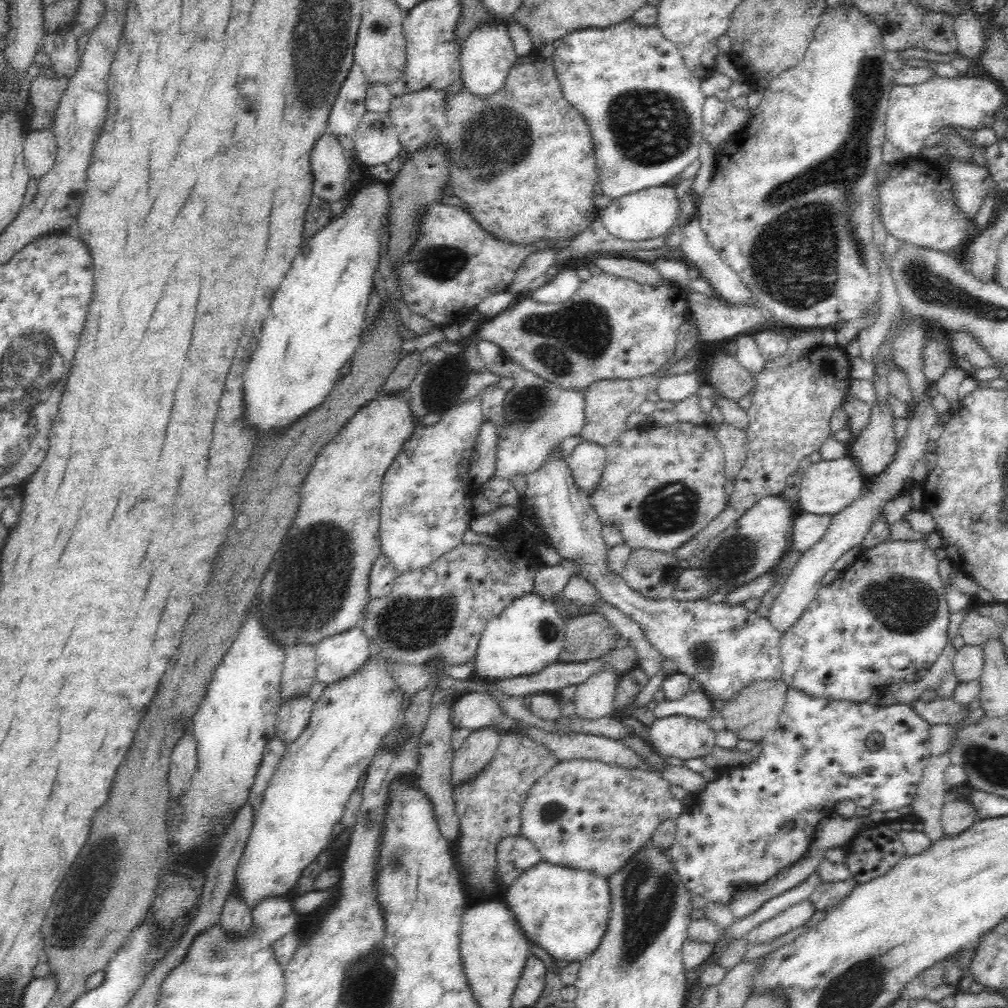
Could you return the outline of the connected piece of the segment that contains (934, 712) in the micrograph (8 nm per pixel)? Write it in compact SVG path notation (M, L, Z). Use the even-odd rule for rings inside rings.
M939 696L930 702L924 702L918 698L910 705L922 719L928 721L931 725L948 723L954 726L958 720L966 718L966 714L968 714L966 705L954 702L950 697Z

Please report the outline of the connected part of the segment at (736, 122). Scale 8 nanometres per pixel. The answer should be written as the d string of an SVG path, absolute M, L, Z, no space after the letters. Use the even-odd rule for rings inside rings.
M726 100L725 111L720 122L705 129L703 140L716 151L720 143L731 139L740 129L746 127L750 118L753 118L752 110L739 110L734 106L732 100Z

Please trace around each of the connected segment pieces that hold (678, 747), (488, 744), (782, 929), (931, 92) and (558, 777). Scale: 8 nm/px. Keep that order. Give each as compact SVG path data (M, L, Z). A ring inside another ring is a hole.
M690 716L657 718L649 727L649 737L654 751L685 762L697 757L703 758L715 748L715 730L712 730L705 720L698 720Z
M484 726L472 730L462 745L455 749L452 762L452 785L468 782L491 762L496 754L501 731L497 726Z
M804 900L777 914L774 918L766 920L753 928L745 937L749 946L764 944L773 938L782 936L798 926L802 926L814 912L814 905Z
M962 75L958 78L937 77L914 85L892 87L885 122L887 141L907 157L917 156L925 147L924 140L940 129L951 126L978 129L986 116L1002 106L1006 94L996 81Z
M596 760L560 761L536 786L530 789L522 808L521 834L531 840L543 860L558 866L589 870L605 879L620 870L638 848L642 848L665 819L678 819L687 808L683 801L674 799L668 791L671 786L657 772L624 769Z

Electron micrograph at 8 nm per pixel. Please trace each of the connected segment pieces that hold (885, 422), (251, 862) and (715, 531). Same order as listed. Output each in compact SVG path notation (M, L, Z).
M886 398L884 405L877 401L871 408L870 423L853 443L853 452L848 443L849 455L857 462L866 477L884 472L884 468L894 460L899 441L894 432L893 412Z
M354 626L344 632L326 636L315 644L315 680L326 686L313 702L312 714L304 732L300 732L296 740L287 743L284 758L270 786L263 792L258 818L252 825L235 872L239 896L251 909L266 896L285 896L296 887L303 870L328 846L332 826L341 821L350 794L370 767L382 746L383 738L401 720L401 704L405 693L399 689L389 669L395 661L382 654L371 656L368 640L363 629Z
M825 345L817 347L809 354L796 358L796 360L791 360L788 350L787 354L782 357L765 360L762 370L753 375L754 386L752 386L750 393L752 406L747 410L747 416L750 420L750 424L746 428L748 452L742 470L736 475L732 496L727 502L726 508L712 522L709 522L706 528L700 530L698 534L694 534L690 540L680 546L680 549L672 553L678 562L688 561L691 557L702 554L708 548L711 538L718 536L720 532L732 526L762 496L781 494L785 489L788 477L794 471L799 470L800 460L818 451L823 442L832 434L830 431L831 418L838 408L842 408L850 388L850 380L852 379L850 366L850 358L844 347L838 345L835 347Z

